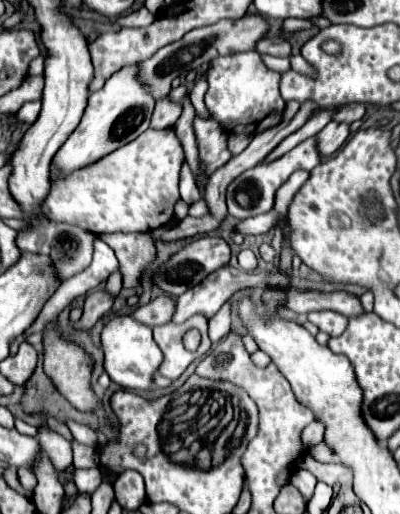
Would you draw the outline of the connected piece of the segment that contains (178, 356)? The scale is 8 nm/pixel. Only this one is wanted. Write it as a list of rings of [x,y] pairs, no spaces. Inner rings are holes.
[[[197,313],[197,317],[189,317],[189,321],[183,321],[181,325],[167,323],[167,325],[161,325],[161,327],[153,327],[153,339],[163,353],[163,363],[161,363],[161,369],[159,369],[159,373],[163,377],[169,377],[171,381],[177,379],[187,369],[187,365],[191,361],[201,359],[203,355],[209,353],[211,341],[207,337],[207,323],[209,323],[209,319],[201,317],[201,313]],[[191,327],[199,329],[199,333],[201,333],[201,345],[195,353],[187,353],[187,349],[181,343],[183,333]]]

